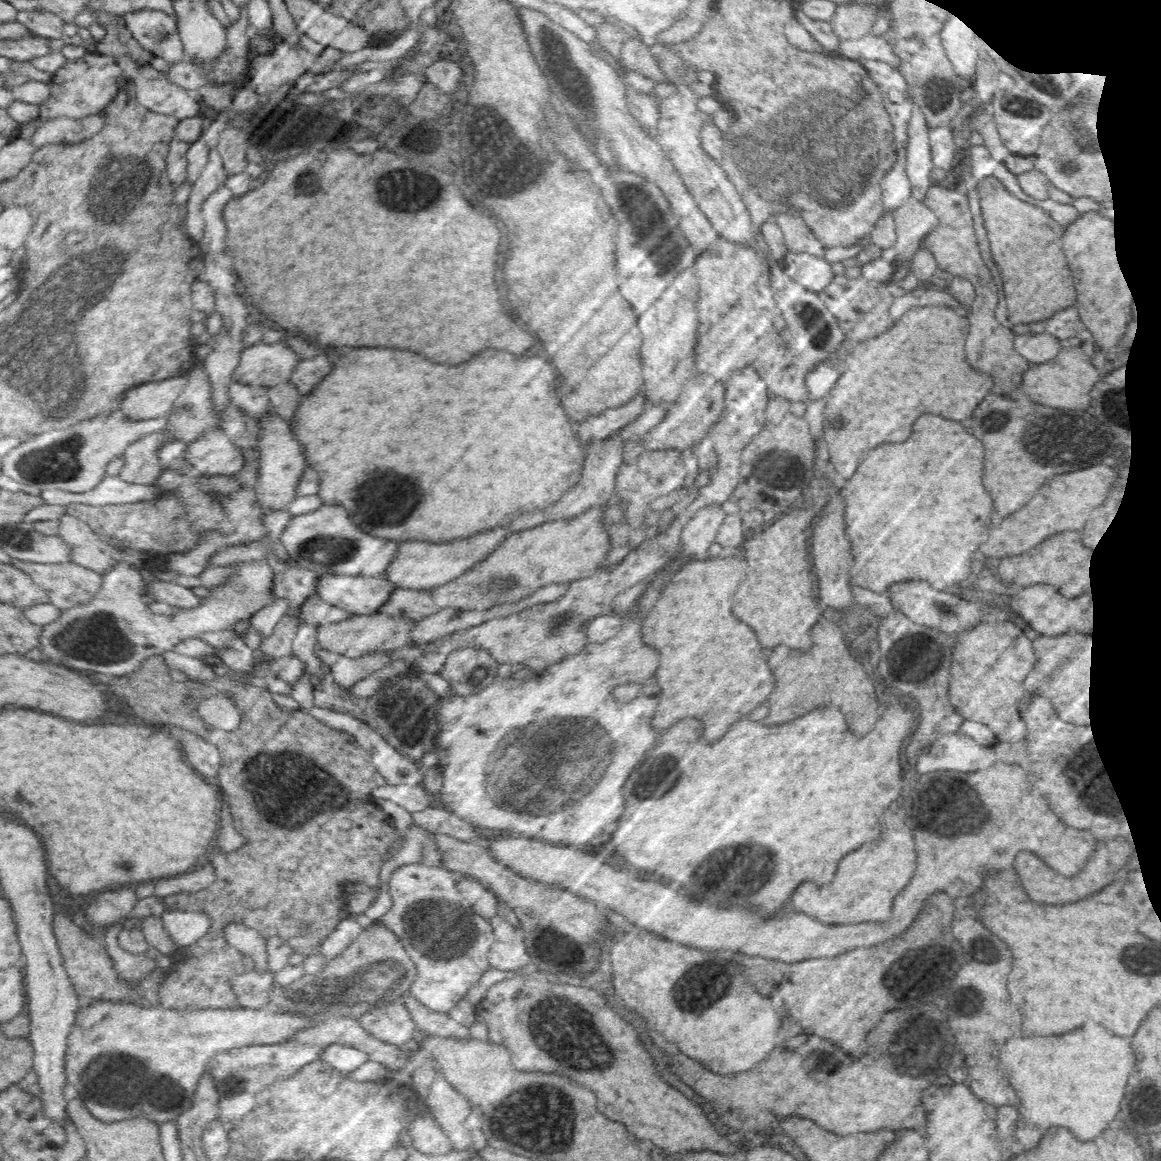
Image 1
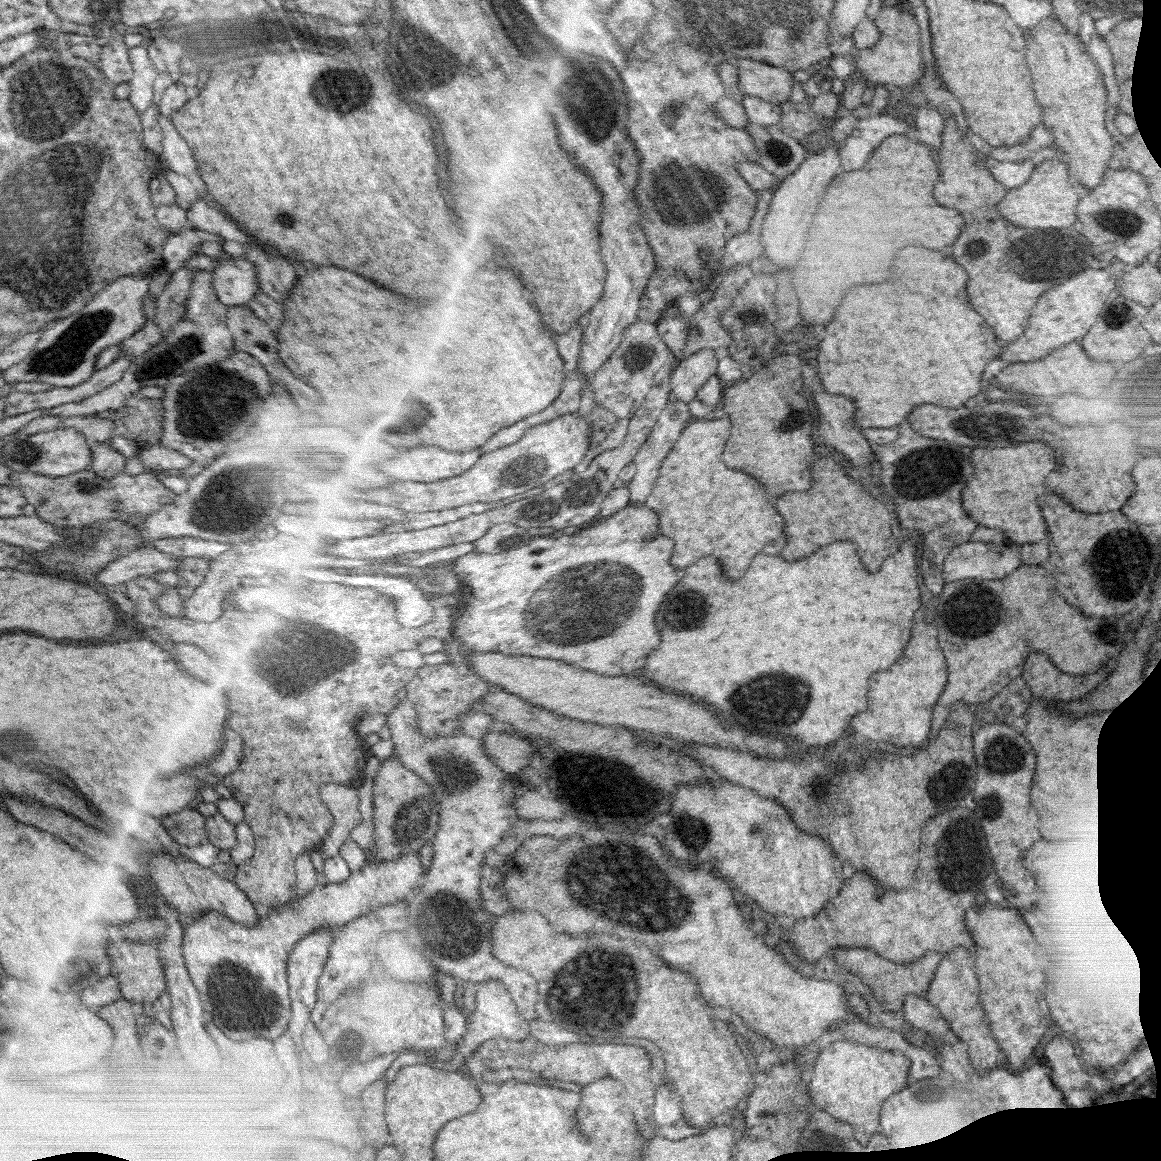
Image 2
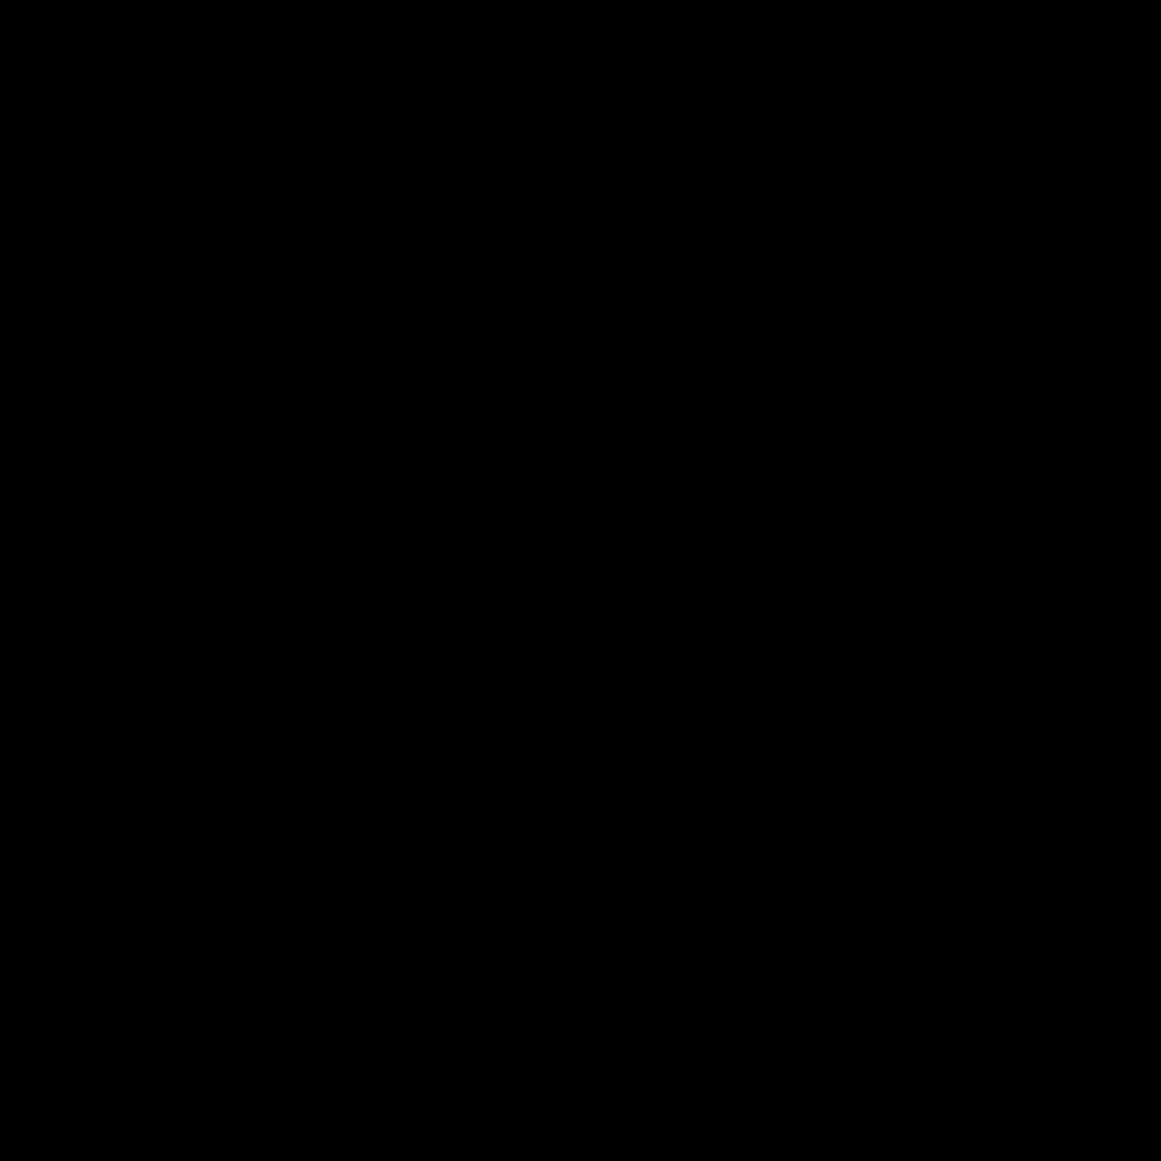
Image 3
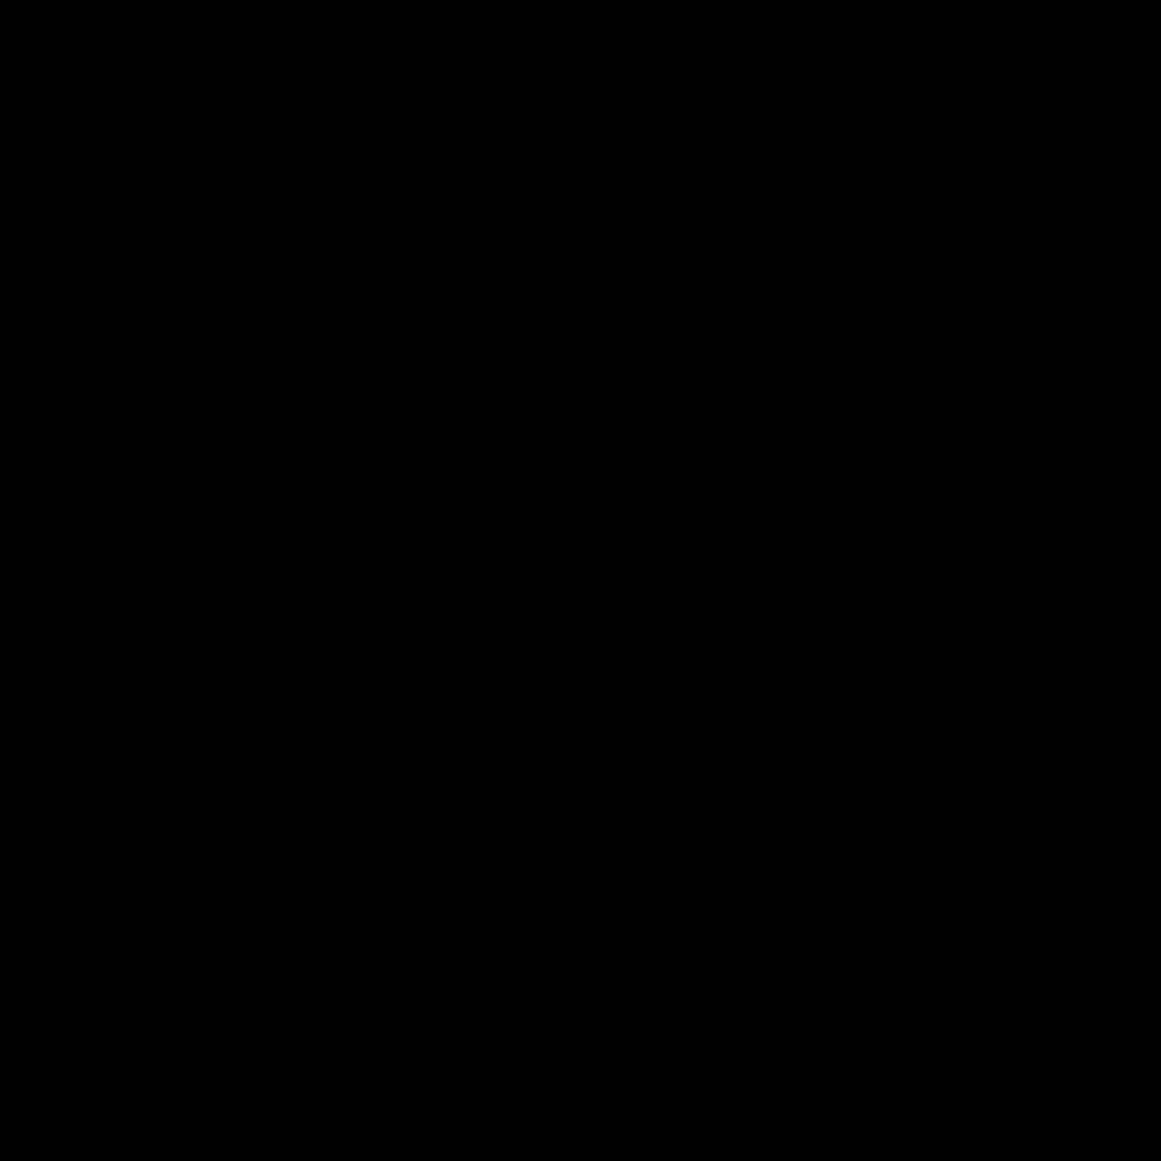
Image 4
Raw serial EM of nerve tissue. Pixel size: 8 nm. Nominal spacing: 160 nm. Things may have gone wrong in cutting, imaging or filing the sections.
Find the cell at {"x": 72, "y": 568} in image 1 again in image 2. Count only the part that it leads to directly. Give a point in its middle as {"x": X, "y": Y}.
{"x": 83, "y": 498}

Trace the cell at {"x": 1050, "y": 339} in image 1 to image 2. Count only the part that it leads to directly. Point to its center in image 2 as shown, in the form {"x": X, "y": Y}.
{"x": 1012, "y": 174}

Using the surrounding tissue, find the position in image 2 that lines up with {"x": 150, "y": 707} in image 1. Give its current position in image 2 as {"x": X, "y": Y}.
{"x": 128, "y": 612}

